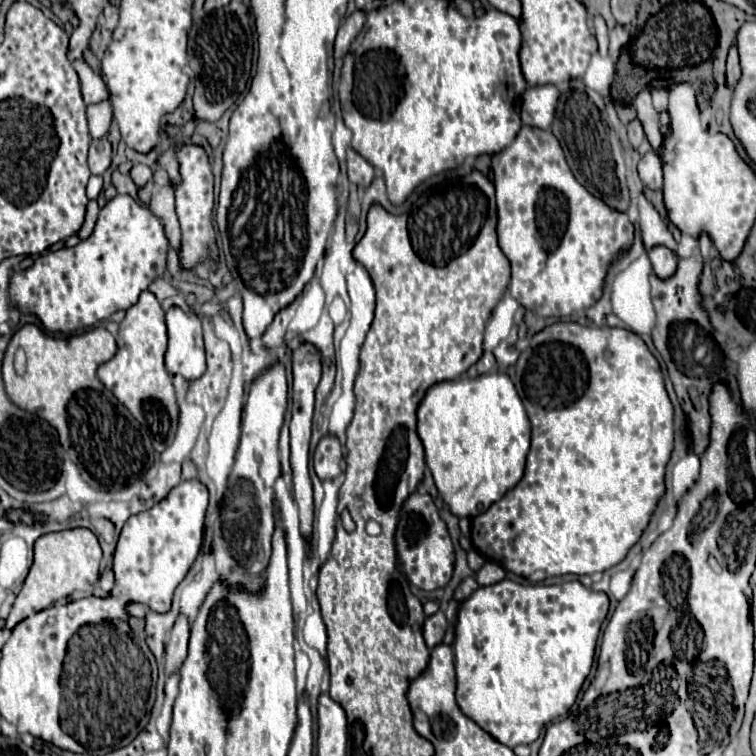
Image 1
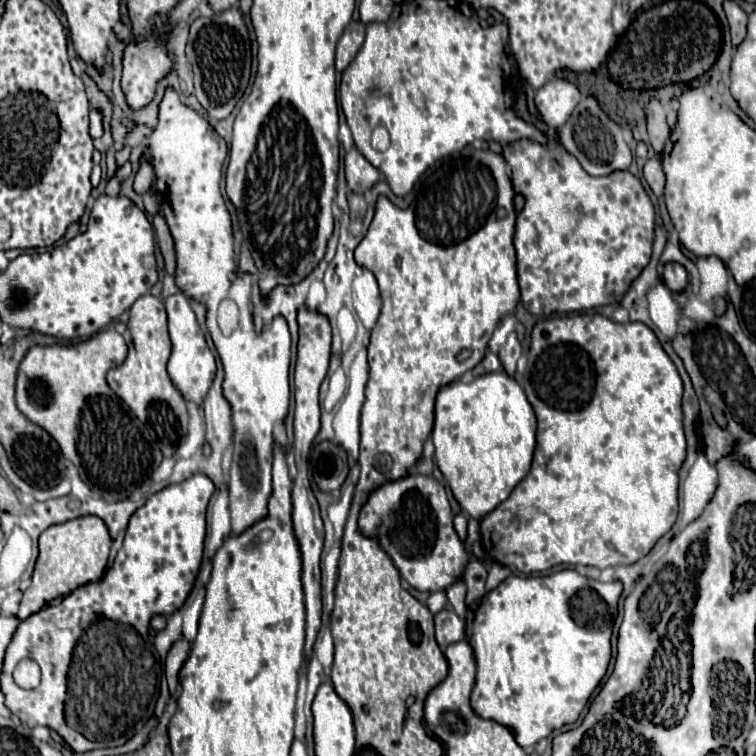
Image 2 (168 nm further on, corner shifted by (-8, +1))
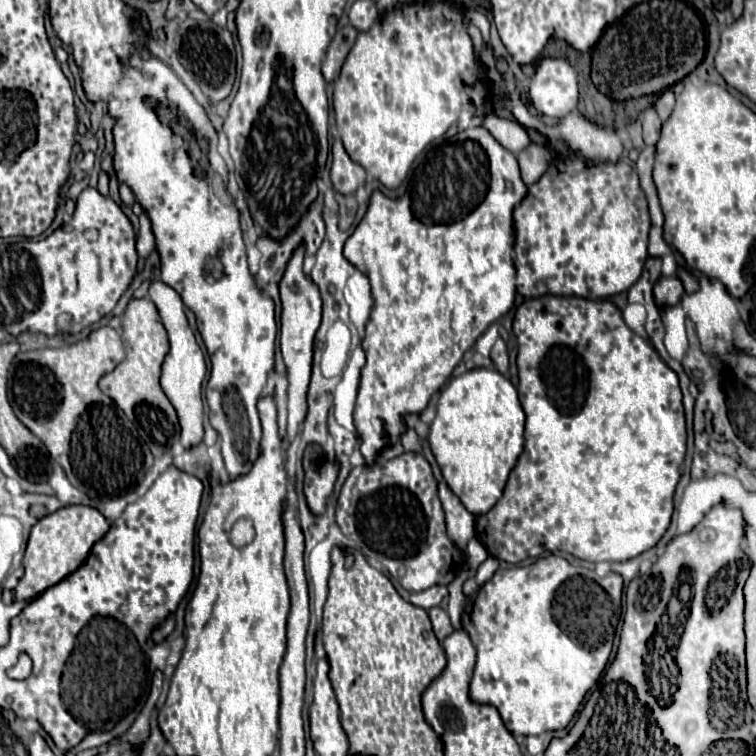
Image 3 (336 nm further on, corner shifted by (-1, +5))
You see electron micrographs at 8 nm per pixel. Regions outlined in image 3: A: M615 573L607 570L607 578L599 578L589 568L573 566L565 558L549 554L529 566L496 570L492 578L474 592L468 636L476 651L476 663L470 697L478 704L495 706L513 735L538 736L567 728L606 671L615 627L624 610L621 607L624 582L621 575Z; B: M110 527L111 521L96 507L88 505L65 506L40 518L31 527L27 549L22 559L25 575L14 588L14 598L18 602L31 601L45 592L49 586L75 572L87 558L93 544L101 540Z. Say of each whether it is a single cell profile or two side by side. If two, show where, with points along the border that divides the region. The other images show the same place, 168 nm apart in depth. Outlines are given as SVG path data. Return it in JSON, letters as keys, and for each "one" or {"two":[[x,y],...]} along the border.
{"A":"one","B":"one"}

